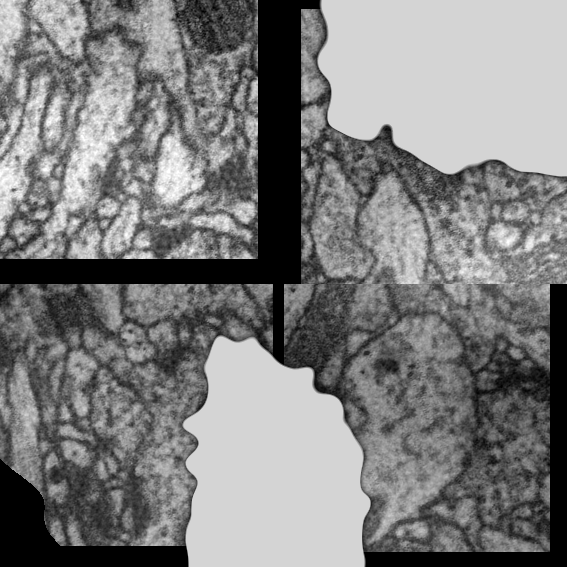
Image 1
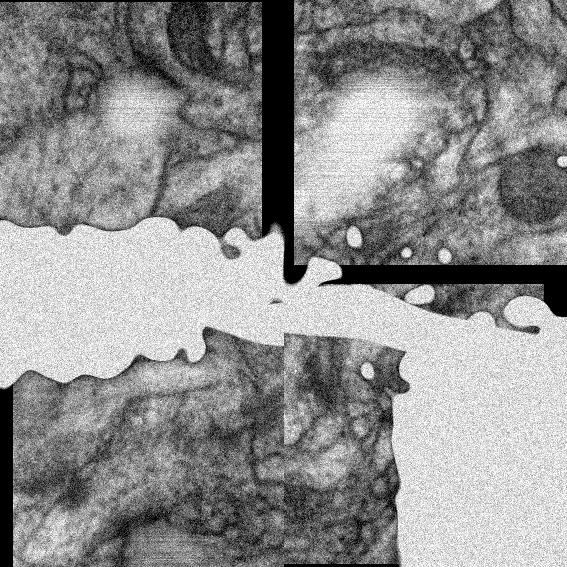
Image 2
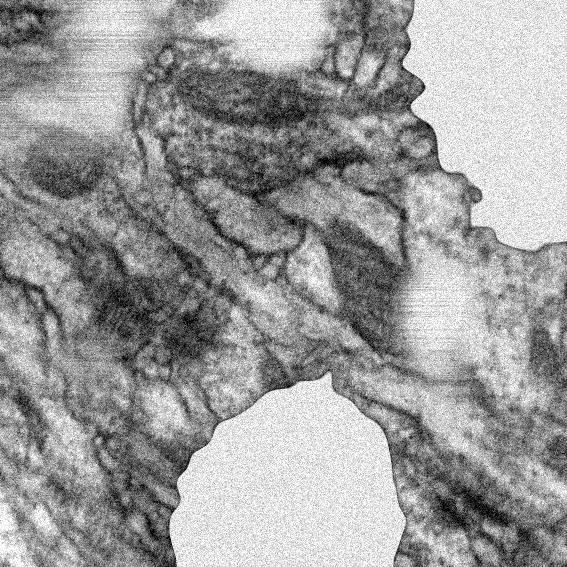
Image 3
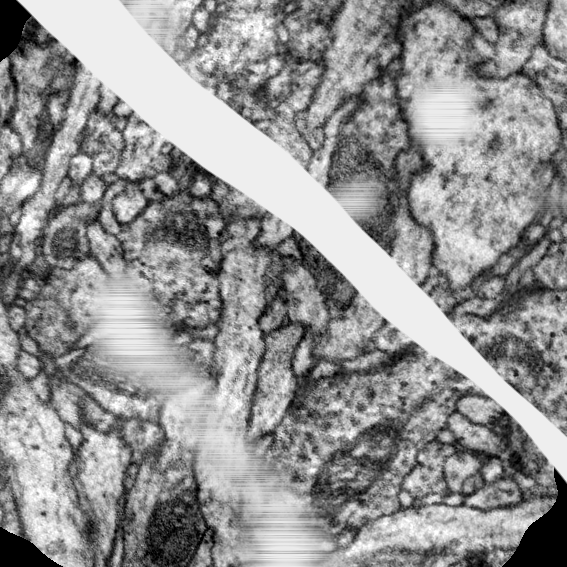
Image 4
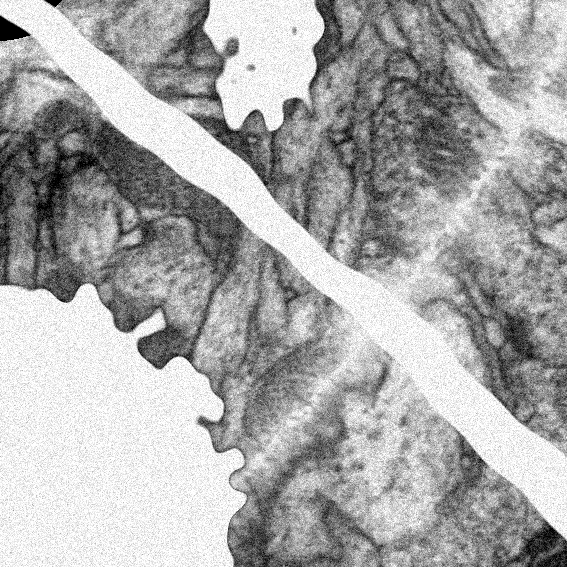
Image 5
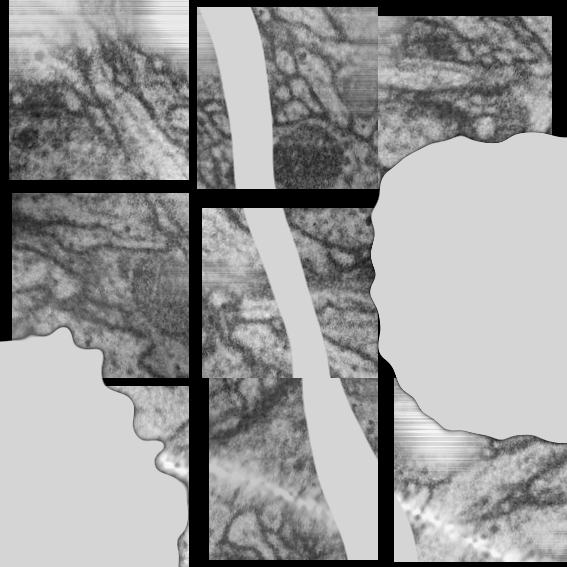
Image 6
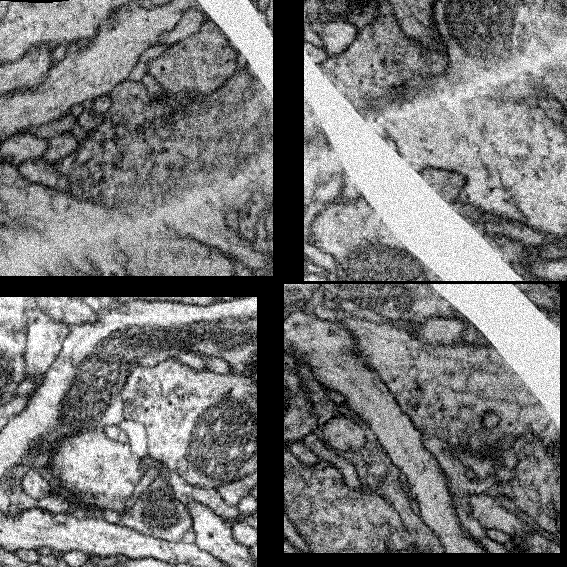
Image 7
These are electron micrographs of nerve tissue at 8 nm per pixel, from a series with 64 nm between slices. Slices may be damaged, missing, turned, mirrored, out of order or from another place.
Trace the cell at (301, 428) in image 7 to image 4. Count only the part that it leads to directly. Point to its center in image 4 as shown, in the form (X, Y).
(170, 244)

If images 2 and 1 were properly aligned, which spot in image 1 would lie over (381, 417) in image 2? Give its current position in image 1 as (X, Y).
(107, 186)

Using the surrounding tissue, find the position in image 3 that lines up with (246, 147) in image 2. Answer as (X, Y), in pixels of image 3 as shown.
(330, 170)

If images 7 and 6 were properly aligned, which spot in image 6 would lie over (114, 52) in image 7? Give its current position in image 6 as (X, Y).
(452, 509)

